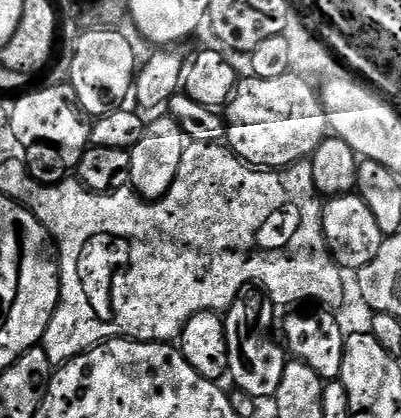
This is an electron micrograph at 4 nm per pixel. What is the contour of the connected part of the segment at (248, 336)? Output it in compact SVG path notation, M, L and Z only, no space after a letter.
M241 296L223 315L226 340L230 348L228 372L231 381L236 381L235 389L249 393L257 400L271 399L278 392L278 384L282 384L282 372L286 361L285 347L281 343L279 346L272 335L273 303L263 297L260 298Z

